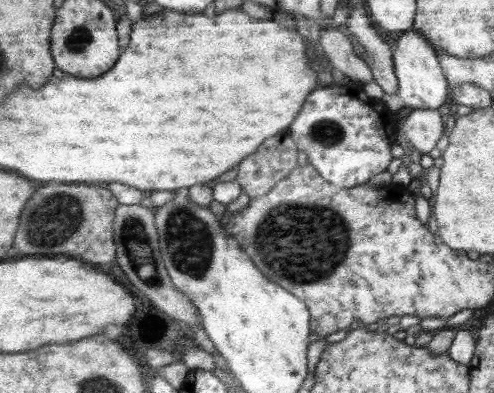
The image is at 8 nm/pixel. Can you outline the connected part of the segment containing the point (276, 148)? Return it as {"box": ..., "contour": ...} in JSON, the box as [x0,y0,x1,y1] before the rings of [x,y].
{"box":[235,128,298,199],"contour":[[[289,128],[265,139],[261,146],[237,165],[235,181],[251,199],[264,196],[295,167],[298,148]]]}

